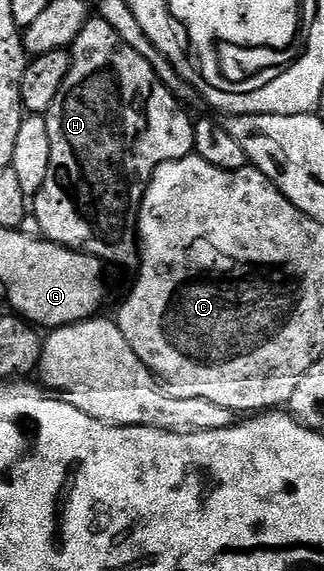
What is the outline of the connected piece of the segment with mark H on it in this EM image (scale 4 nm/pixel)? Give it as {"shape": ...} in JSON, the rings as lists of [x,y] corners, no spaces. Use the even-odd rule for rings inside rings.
{"shape":[[[94,16],[89,19],[79,31],[77,38],[72,43],[72,53],[70,54],[70,70],[62,82],[62,87],[58,89],[58,95],[50,109],[46,111],[44,117],[48,128],[48,140],[50,141],[50,151],[48,152],[48,176],[44,176],[44,184],[40,184],[37,194],[32,198],[32,218],[38,221],[41,237],[49,238],[61,246],[67,246],[70,250],[80,250],[101,258],[107,263],[115,262],[118,266],[133,267],[140,258],[140,246],[136,241],[135,231],[132,229],[132,219],[136,214],[136,204],[142,200],[142,191],[150,180],[155,167],[161,162],[169,162],[176,158],[185,158],[194,148],[194,123],[191,115],[186,115],[183,103],[179,102],[176,96],[169,91],[156,76],[148,60],[140,56],[135,49],[130,48],[116,34],[116,29],[110,27],[104,19]]]}

